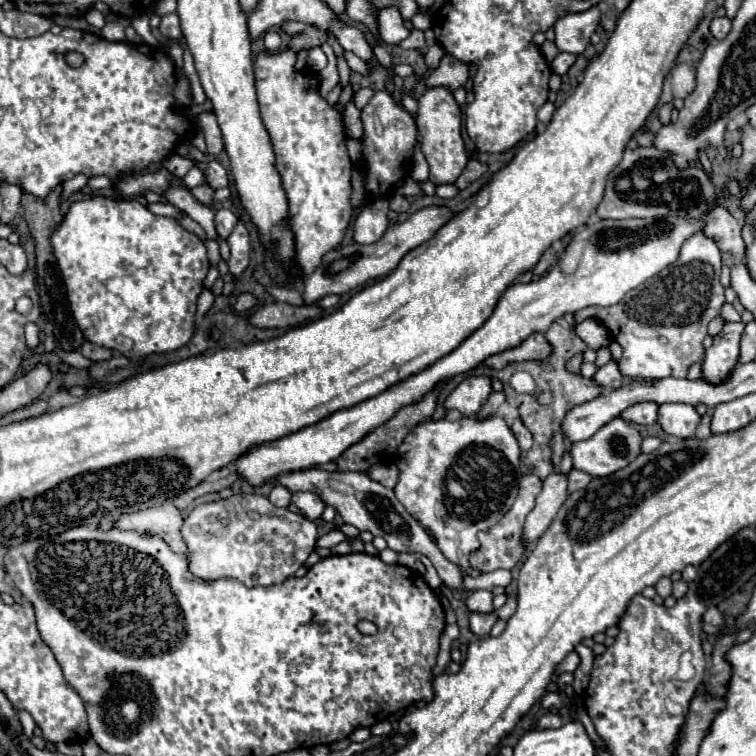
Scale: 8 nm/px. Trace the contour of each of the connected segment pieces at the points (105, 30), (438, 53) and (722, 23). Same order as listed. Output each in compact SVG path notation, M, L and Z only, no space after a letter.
M120 17L117 22L107 23L100 31L102 38L108 41L125 41L125 27L130 24L130 20Z
M434 44L434 46L430 46L430 48L428 48L428 52L426 52L426 66L430 66L430 68L436 68L442 56L444 56L444 48L442 48L440 44Z
M714 18L710 24L710 32L716 40L722 40L730 32L730 18Z

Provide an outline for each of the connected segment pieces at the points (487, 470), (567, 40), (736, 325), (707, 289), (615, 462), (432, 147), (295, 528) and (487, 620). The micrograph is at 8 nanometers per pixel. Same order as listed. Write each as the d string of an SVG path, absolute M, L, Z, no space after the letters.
M464 416L456 422L446 418L428 420L420 422L404 438L398 454L400 480L394 486L396 498L428 534L434 534L438 548L450 562L462 570L470 568L468 554L478 546L476 534L494 526L510 510L518 494L522 470L514 432L500 416Z
M592 6L586 12L574 12L558 18L554 24L556 32L554 42L558 50L570 54L582 54L590 44L590 36L596 30L598 22L600 22L600 10L596 6Z
M726 322L722 332L714 336L714 342L710 350L706 350L704 356L704 378L708 382L722 382L732 368L738 364L738 348L740 348L740 336L744 332L742 322Z
M696 232L682 244L678 260L674 264L666 266L660 274L650 278L646 284L642 284L636 290L636 296L626 296L618 304L608 306L608 308L588 306L584 310L578 310L574 314L576 322L582 322L586 318L596 318L610 330L612 338L616 342L620 342L624 348L624 354L618 362L620 372L624 376L650 378L650 380L660 380L660 378L668 378L668 376L686 378L688 368L694 362L702 360L702 356L704 356L702 340L706 336L708 322L718 316L720 306L724 304L724 286L720 286L720 268L722 268L722 260L720 260L720 250L718 250L716 242L706 238L702 232Z
M614 418L610 420L606 426L602 426L592 438L582 440L582 442L574 442L572 444L572 460L574 460L574 468L588 472L590 476L608 476L614 474L616 470L628 466L628 462L632 462L632 458L636 458L640 454L640 444L642 444L642 436L640 432L624 422L622 418Z
M446 86L426 88L418 98L418 132L422 136L422 152L430 164L430 182L434 184L452 184L468 162L468 152L464 150L464 140L460 136L462 112L456 104L452 90Z
M234 494L230 498L220 498L212 502L204 502L196 506L182 524L182 538L188 546L188 570L206 582L218 578L234 578L240 580L248 588L258 586L274 586L282 584L294 576L294 572L306 562L316 544L316 524L302 514L296 514L288 508L274 506L268 498L258 494Z
M488 612L488 614L472 614L470 616L470 630L478 636L488 636L490 628L496 624L498 616L496 612Z

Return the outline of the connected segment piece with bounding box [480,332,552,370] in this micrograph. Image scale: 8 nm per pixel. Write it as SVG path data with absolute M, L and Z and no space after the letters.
M540 332L530 334L526 340L522 340L518 346L508 348L504 352L498 352L490 358L486 358L480 366L500 370L512 362L526 362L526 360L546 360L552 354L552 346L548 344L546 336Z

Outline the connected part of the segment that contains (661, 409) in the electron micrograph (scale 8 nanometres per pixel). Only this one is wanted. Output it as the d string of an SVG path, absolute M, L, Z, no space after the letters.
M660 404L658 406L658 422L662 430L676 438L690 438L696 432L700 422L700 414L694 406L688 404Z

